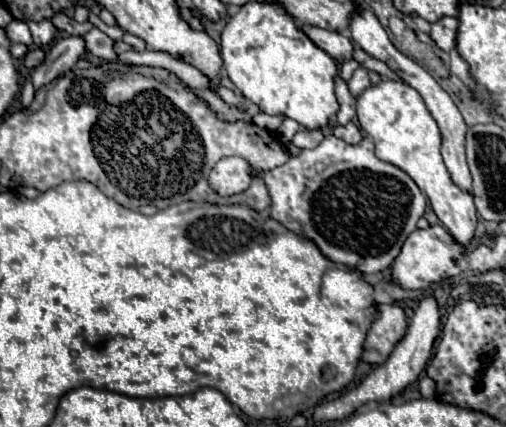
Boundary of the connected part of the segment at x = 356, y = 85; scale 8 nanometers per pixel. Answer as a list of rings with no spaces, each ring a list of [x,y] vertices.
[[[358,68],[356,72],[354,72],[354,76],[352,76],[352,80],[348,82],[348,88],[350,88],[350,92],[352,92],[352,96],[354,98],[358,98],[368,86],[372,86],[372,82],[370,82],[370,78],[368,78],[368,72],[366,72],[366,68]]]

